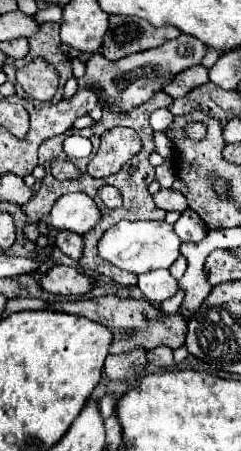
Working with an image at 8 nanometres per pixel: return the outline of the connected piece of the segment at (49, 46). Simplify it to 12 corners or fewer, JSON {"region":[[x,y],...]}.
{"region":[[40,24],[30,38],[30,52],[24,60],[44,56],[56,64],[60,92],[72,76],[70,58],[60,50],[60,24]]}

